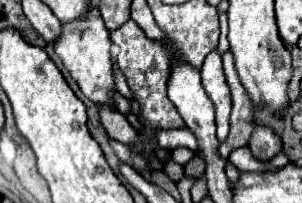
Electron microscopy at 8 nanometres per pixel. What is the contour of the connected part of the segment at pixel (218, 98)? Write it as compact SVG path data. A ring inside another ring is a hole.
M216 48L206 56L200 72L202 72L202 86L216 106L216 126L218 126L216 138L224 142L228 138L228 118L232 100L230 100L230 88L222 72L222 56Z

